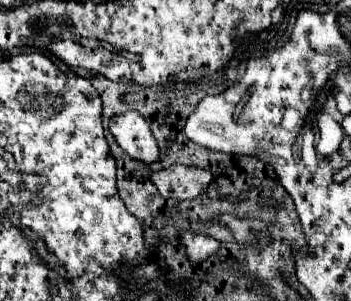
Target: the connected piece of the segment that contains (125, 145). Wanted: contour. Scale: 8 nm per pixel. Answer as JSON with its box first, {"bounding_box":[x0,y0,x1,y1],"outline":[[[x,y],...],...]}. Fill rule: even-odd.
{"bounding_box":[109,111,159,163],"outline":[[[125,111],[111,117],[109,125],[117,145],[131,157],[141,163],[155,163],[159,161],[159,147],[157,141],[145,123],[145,119],[137,111]]]}

